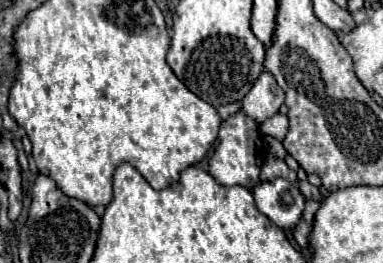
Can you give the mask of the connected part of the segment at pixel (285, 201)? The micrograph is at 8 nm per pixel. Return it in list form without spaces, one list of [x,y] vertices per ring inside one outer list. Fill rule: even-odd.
[[[287,179],[265,181],[253,189],[253,197],[257,209],[281,229],[295,229],[303,217],[305,197],[297,183],[289,183]]]

